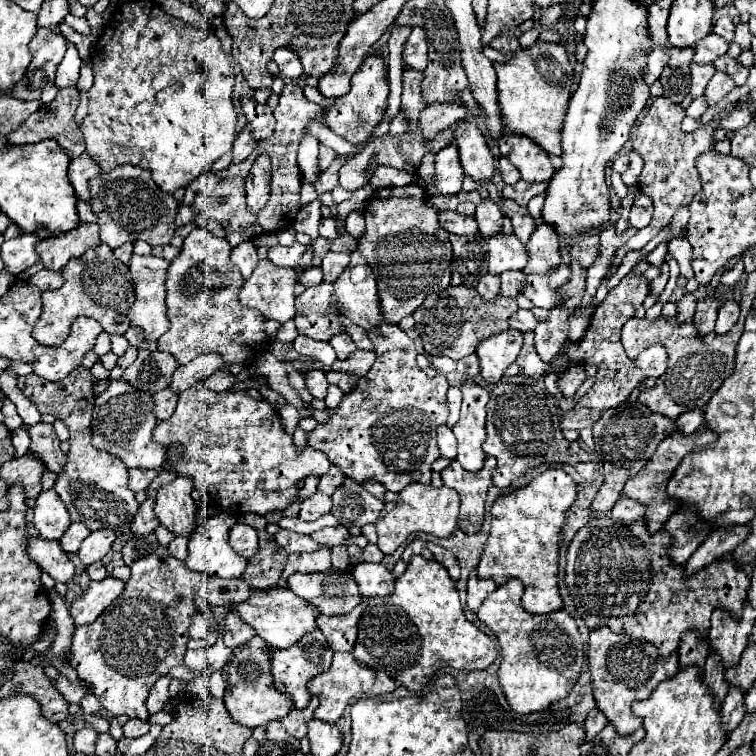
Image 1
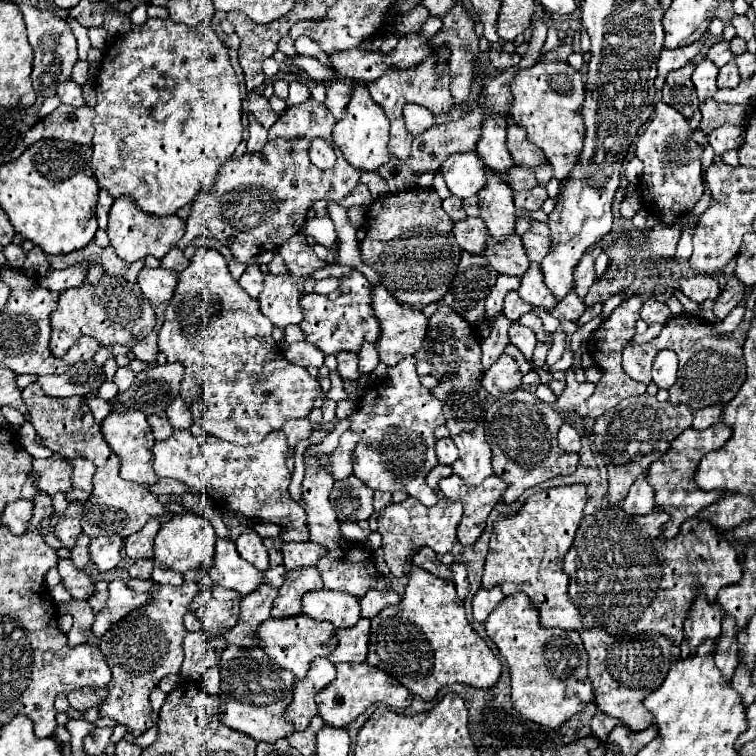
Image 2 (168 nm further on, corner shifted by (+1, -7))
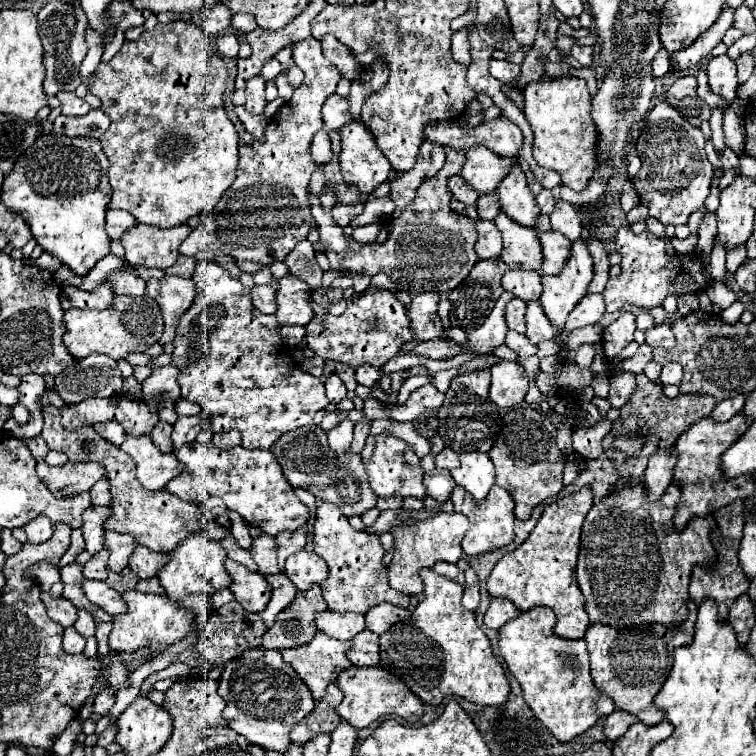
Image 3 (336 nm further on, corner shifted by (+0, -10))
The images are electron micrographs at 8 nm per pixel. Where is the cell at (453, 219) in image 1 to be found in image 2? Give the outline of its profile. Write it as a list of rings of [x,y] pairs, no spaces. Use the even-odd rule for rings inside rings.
[[[466,217],[454,223],[454,239],[468,253],[480,253],[488,239],[488,229],[480,217]]]

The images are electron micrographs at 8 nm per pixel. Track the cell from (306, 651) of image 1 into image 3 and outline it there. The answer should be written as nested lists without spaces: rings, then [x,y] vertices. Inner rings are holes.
[[[329,684],[325,698],[321,702],[317,702],[315,712],[311,712],[303,722],[295,724],[295,728],[291,730],[291,742],[307,744],[317,734],[331,734],[341,722],[341,718],[335,712],[335,708],[341,704],[341,700],[343,700],[343,692],[339,690],[339,686]]]

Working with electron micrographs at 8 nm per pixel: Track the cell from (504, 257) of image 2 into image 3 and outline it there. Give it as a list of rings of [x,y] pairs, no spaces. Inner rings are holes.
[[[511,268],[509,272],[505,272],[501,282],[507,292],[511,292],[515,298],[519,298],[523,302],[539,300],[541,292],[543,292],[541,276],[537,272],[525,272],[519,268]]]

